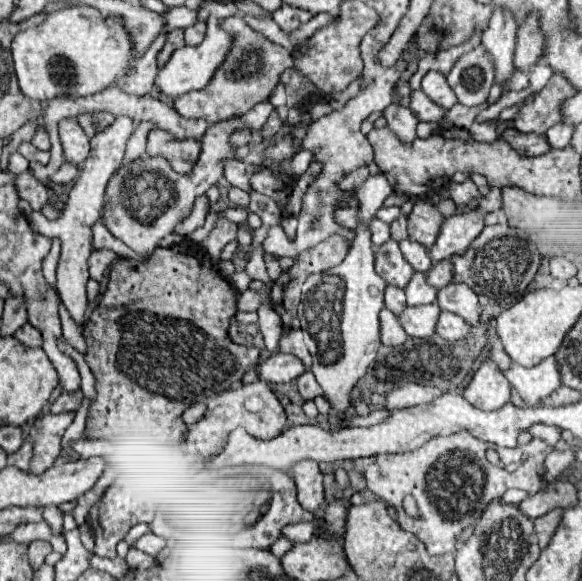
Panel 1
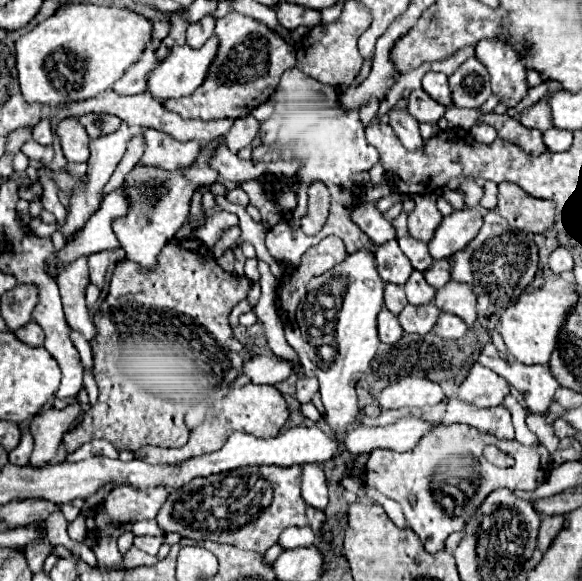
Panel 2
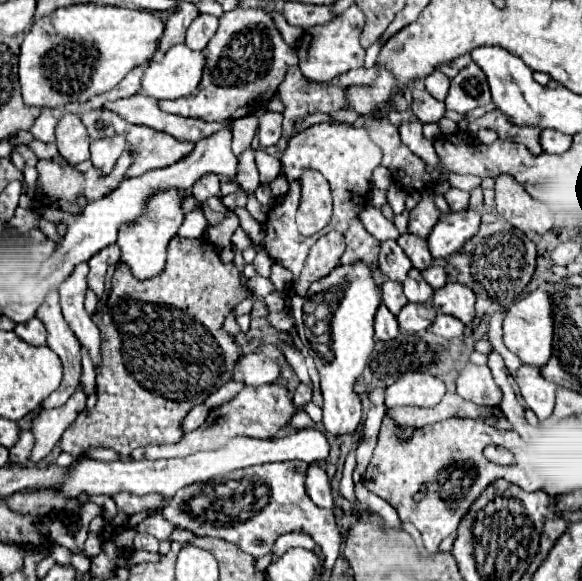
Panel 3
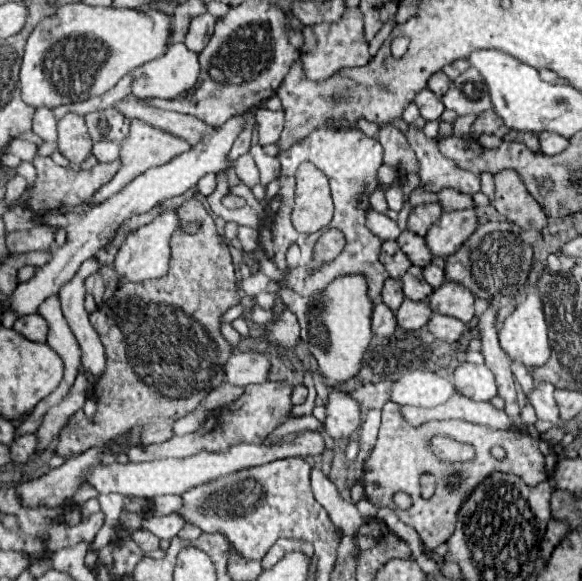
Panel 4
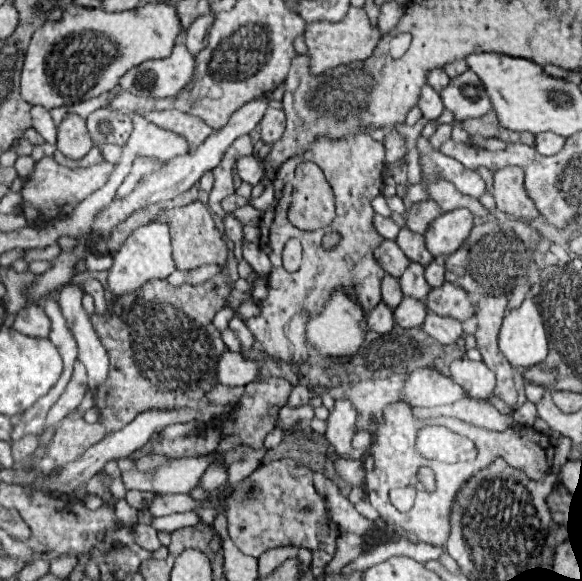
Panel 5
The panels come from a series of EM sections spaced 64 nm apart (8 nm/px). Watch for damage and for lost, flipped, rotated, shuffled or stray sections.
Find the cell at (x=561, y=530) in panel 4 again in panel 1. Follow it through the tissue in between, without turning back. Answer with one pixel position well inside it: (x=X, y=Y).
(x=545, y=526)

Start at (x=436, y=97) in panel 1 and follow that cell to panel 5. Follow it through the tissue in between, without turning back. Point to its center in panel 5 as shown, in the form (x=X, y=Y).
(x=438, y=79)

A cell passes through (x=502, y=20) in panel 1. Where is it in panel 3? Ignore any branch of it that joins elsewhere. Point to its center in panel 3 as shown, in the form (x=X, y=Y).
(x=526, y=103)

